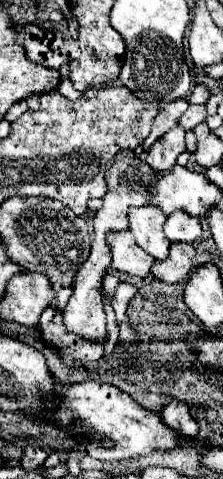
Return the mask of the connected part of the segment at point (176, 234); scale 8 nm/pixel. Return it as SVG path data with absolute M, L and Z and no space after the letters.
M173 211L165 221L165 235L169 241L181 241L181 243L195 243L201 237L201 219L187 215L187 211Z

